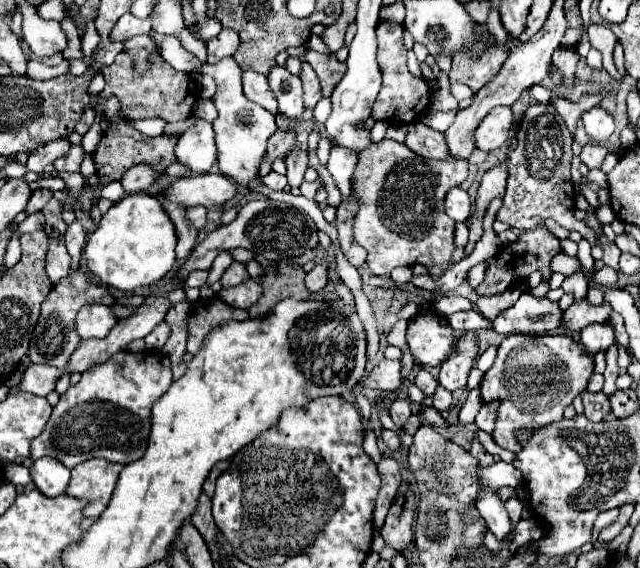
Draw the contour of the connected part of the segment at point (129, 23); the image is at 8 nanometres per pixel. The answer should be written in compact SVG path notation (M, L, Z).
M122 16L118 18L116 26L112 28L110 32L110 40L112 42L126 42L128 38L134 38L138 34L146 34L152 30L152 24L150 24L150 18L146 20L140 20L140 18L134 18L134 16Z

